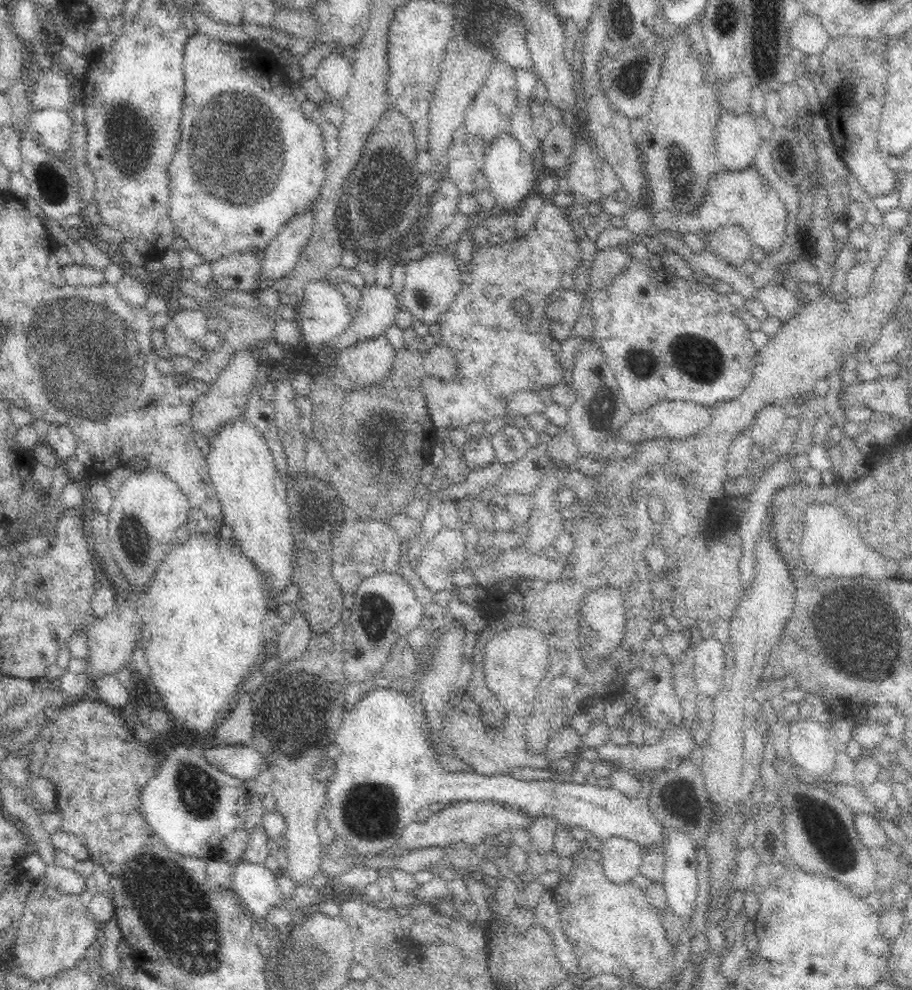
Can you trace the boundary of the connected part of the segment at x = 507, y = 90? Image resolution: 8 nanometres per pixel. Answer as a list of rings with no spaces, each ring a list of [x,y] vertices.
[[[494,61],[491,64],[490,74],[476,93],[473,101],[466,111],[464,129],[468,134],[477,138],[481,145],[496,141],[498,136],[506,133],[510,127],[512,116],[517,112],[518,94],[515,73],[512,69],[500,61]]]

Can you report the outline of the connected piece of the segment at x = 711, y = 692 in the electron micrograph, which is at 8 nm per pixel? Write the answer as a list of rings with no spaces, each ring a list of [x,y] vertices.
[[[704,639],[693,649],[695,660],[695,683],[698,690],[714,698],[724,688],[725,651],[716,639]]]

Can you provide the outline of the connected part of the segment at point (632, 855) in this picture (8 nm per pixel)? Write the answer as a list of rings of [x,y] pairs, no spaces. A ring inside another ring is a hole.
[[[623,837],[610,838],[599,844],[599,854],[604,860],[604,872],[610,882],[624,884],[632,876],[640,876],[642,848]]]

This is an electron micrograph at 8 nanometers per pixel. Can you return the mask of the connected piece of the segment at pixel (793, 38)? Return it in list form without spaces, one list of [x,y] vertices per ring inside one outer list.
[[[802,13],[788,27],[788,46],[796,48],[811,59],[820,58],[829,41],[830,38],[816,15]]]

